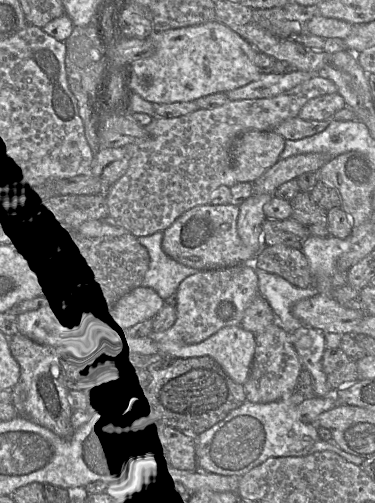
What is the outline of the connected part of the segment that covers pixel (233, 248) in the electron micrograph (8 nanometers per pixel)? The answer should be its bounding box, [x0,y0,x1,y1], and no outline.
[161,205,251,271]

